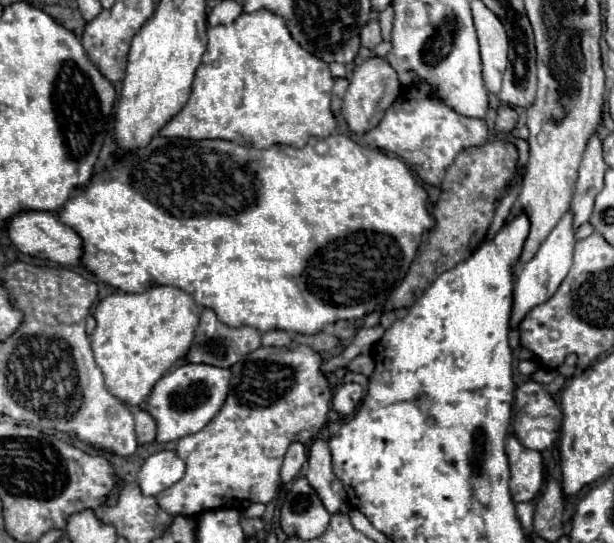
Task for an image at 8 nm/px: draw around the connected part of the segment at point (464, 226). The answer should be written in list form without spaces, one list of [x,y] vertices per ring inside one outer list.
[[[508,106],[498,108],[496,126],[500,132],[506,134],[502,140],[486,142],[474,150],[464,150],[458,154],[458,158],[452,162],[452,166],[446,170],[444,182],[442,182],[442,194],[434,206],[434,218],[436,226],[424,234],[424,240],[416,252],[416,258],[404,278],[404,282],[394,290],[394,294],[388,298],[384,310],[396,310],[396,308],[410,308],[420,294],[442,274],[452,270],[454,266],[462,264],[474,248],[480,246],[480,242],[486,236],[486,230],[490,226],[490,220],[494,216],[496,204],[504,198],[506,188],[510,180],[516,174],[516,146],[510,130],[516,124],[516,112]]]

